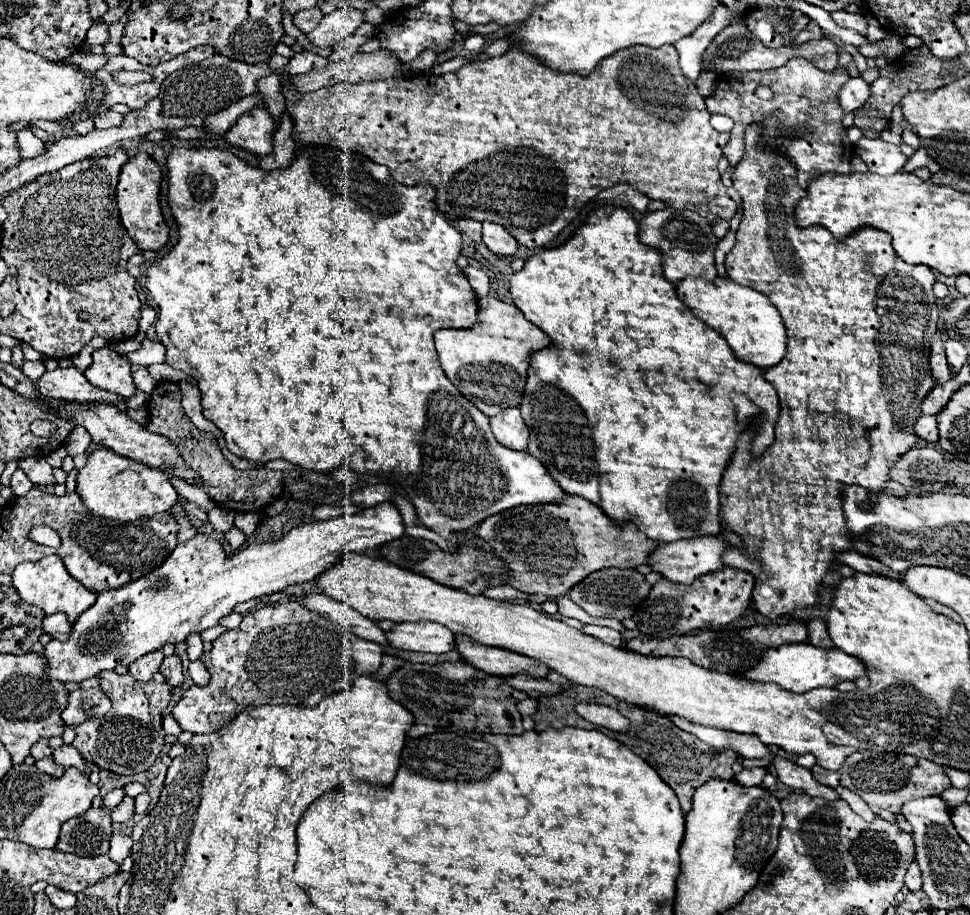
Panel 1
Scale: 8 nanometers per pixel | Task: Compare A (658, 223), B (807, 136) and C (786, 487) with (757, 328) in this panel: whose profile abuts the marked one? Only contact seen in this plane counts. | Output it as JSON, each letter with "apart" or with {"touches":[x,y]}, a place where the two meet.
{"A":{"touches":[696,277]},"B":"apart","C":{"touches":[774,307]}}

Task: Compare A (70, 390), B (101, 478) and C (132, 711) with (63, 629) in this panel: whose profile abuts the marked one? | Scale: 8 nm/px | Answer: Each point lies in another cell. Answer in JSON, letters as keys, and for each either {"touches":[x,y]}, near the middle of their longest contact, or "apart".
{"A":"apart","B":"apart","C":"apart"}

